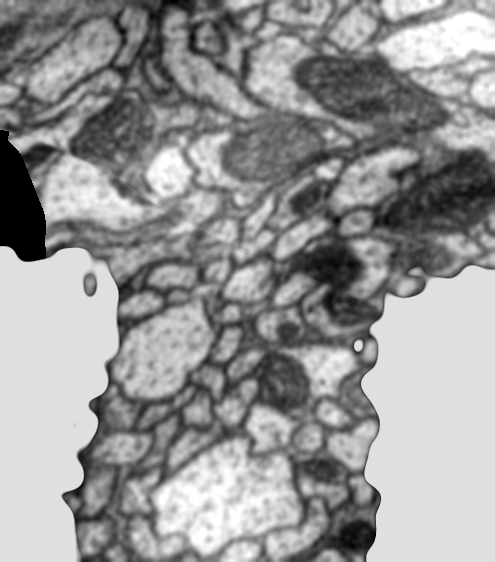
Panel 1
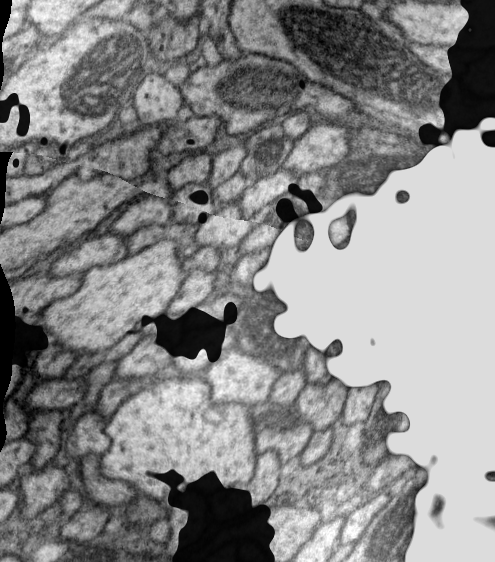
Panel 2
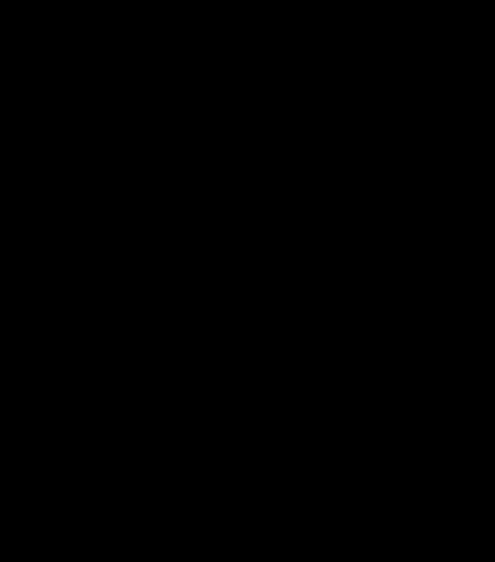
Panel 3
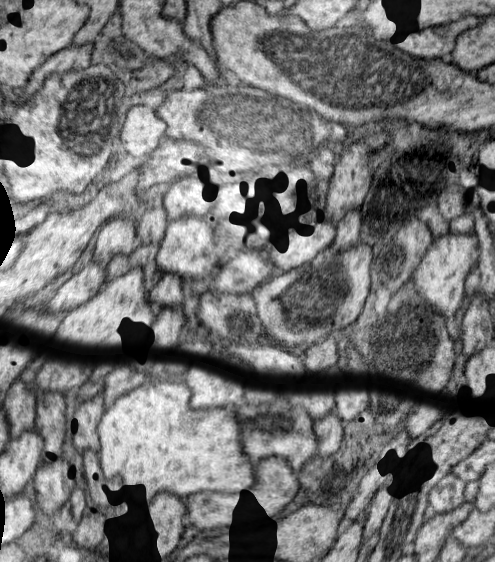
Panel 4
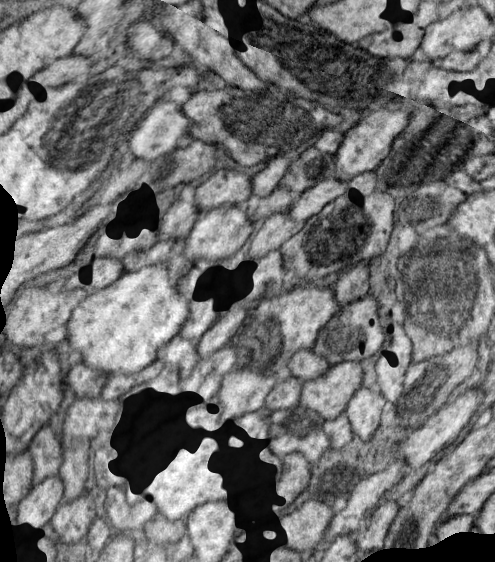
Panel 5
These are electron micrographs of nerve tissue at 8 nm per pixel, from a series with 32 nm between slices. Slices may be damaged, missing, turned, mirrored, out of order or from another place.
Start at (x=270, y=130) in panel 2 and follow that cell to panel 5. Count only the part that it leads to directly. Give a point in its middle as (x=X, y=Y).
(x=314, y=167)

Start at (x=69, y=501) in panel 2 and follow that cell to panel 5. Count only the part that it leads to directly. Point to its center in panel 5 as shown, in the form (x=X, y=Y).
(x=99, y=534)

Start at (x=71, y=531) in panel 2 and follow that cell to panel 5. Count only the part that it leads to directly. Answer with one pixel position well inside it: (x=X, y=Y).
(x=118, y=556)

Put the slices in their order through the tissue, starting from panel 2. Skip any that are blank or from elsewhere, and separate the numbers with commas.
2, 4, 1, 5

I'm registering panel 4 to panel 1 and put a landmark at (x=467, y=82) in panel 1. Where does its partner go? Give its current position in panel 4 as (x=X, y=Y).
(x=455, y=42)

